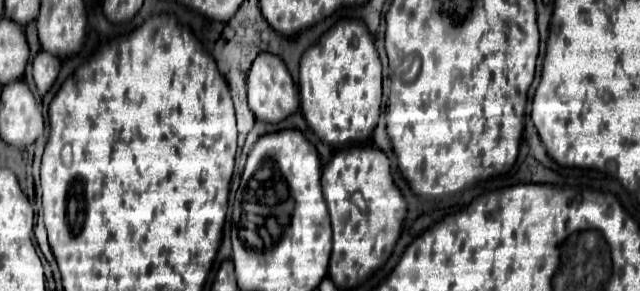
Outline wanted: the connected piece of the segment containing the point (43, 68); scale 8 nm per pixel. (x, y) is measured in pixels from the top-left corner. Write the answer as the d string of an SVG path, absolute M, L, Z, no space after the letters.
M39 50L39 54L33 60L33 78L39 94L45 94L53 86L59 74L59 68L61 68L59 58L55 58L53 54L47 54L45 50Z

